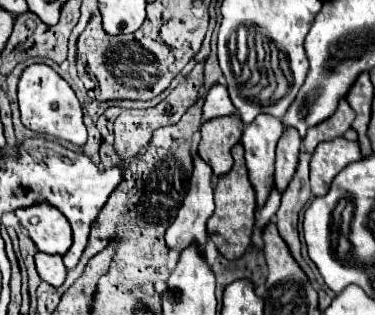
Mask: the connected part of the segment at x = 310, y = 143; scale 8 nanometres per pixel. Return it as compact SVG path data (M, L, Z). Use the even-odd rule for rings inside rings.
M341 98L337 110L333 112L333 116L329 116L321 124L317 124L317 126L313 126L313 128L307 130L307 134L303 138L305 150L307 152L313 152L319 142L325 142L325 140L333 140L337 136L343 136L347 132L347 128L351 126L353 120L355 120L355 112L345 102L345 98Z

